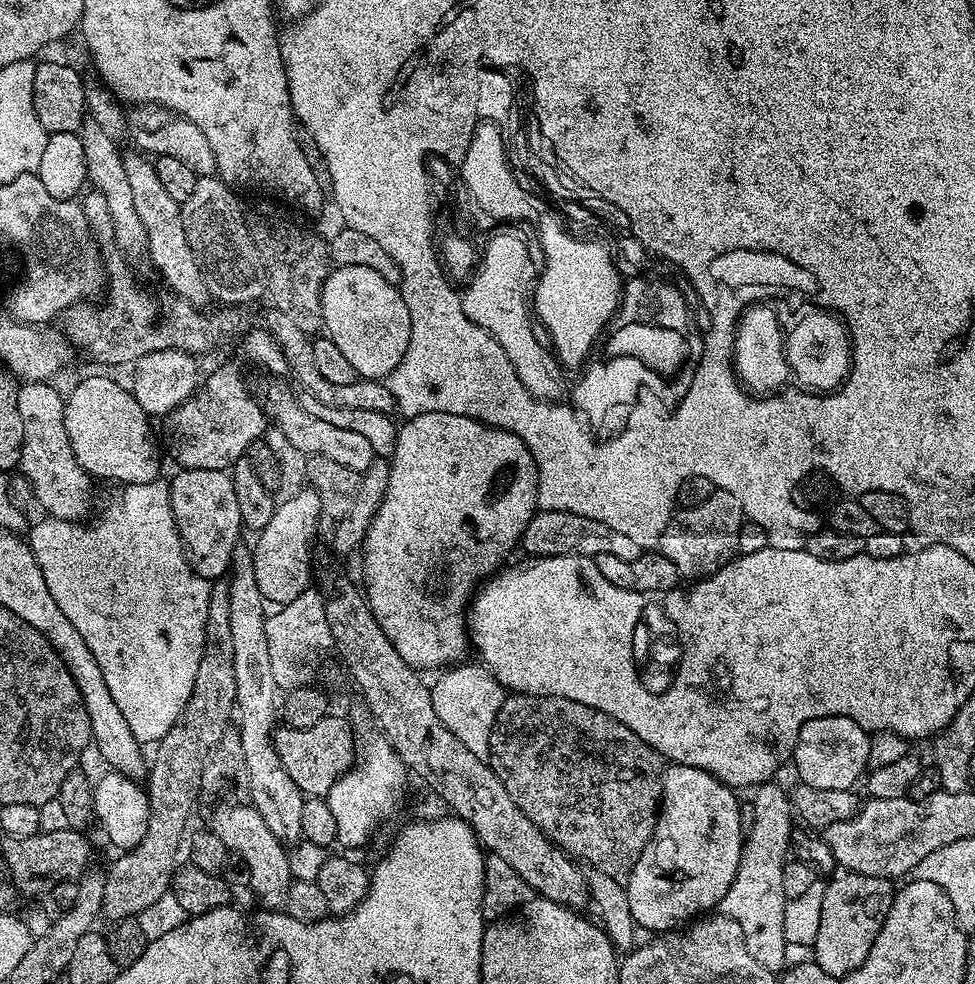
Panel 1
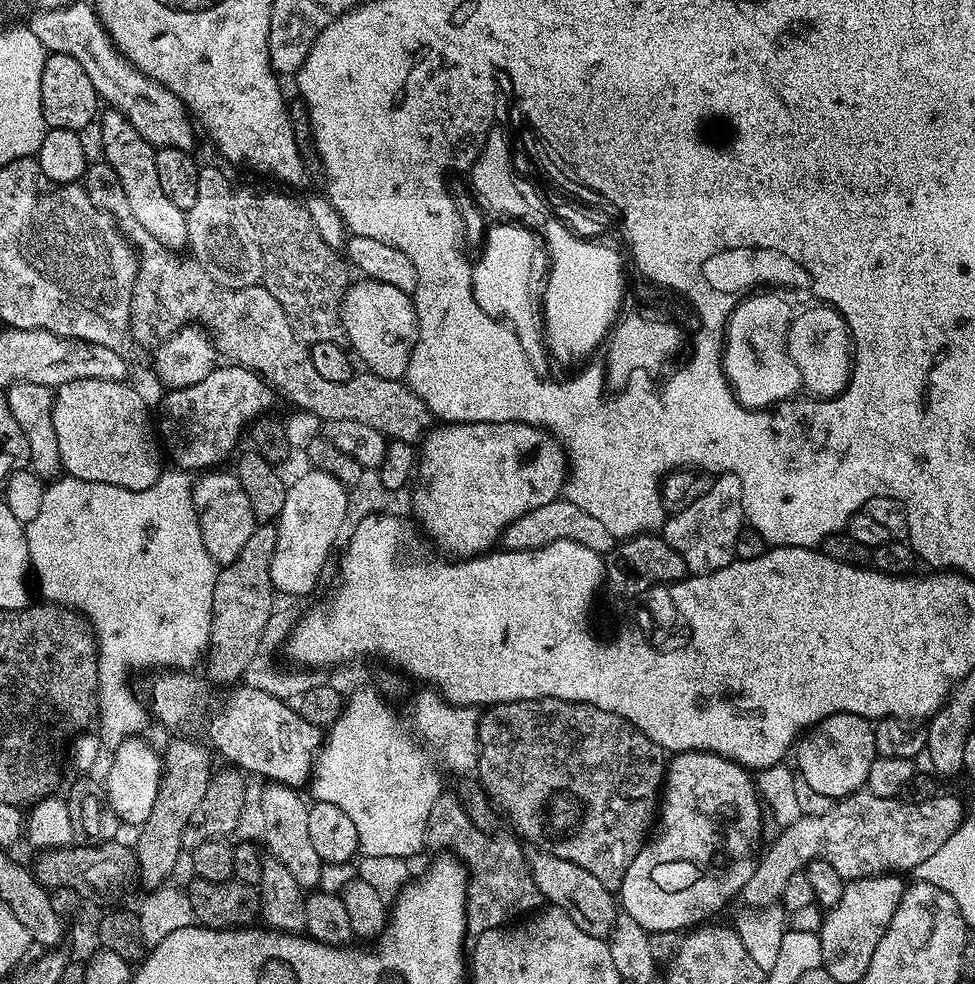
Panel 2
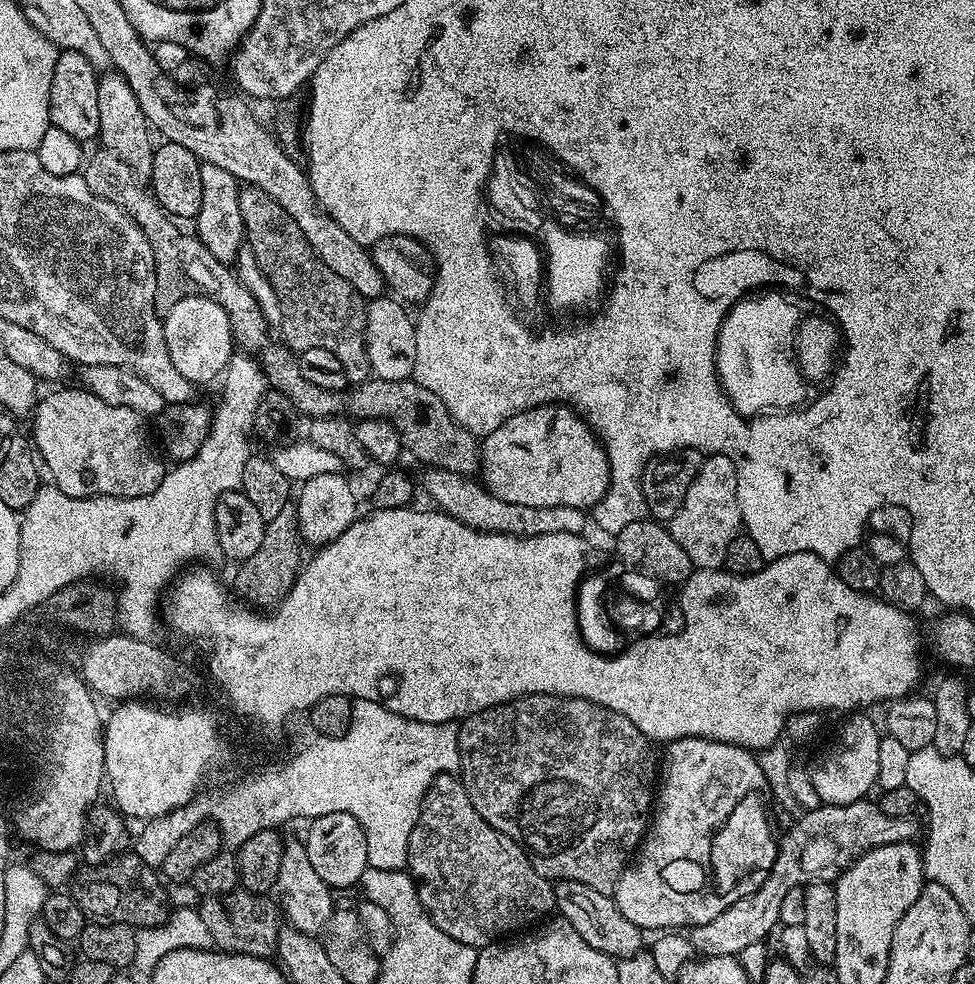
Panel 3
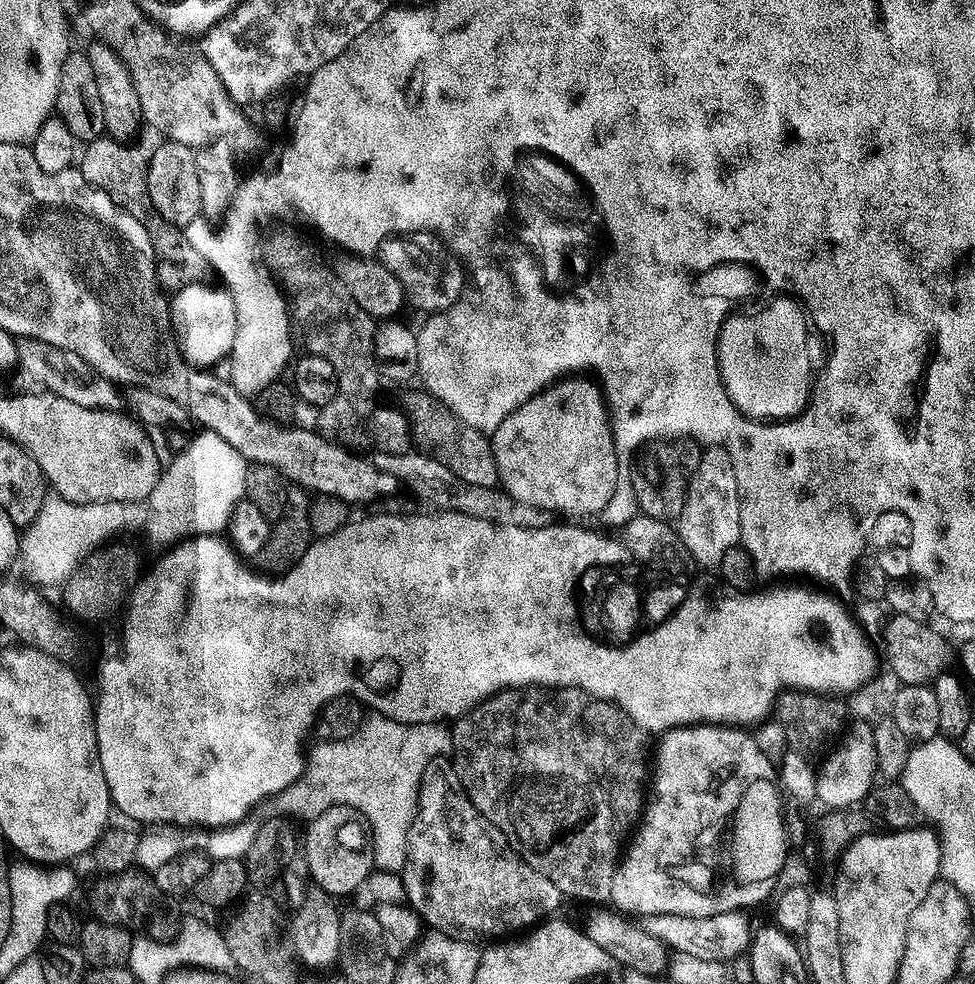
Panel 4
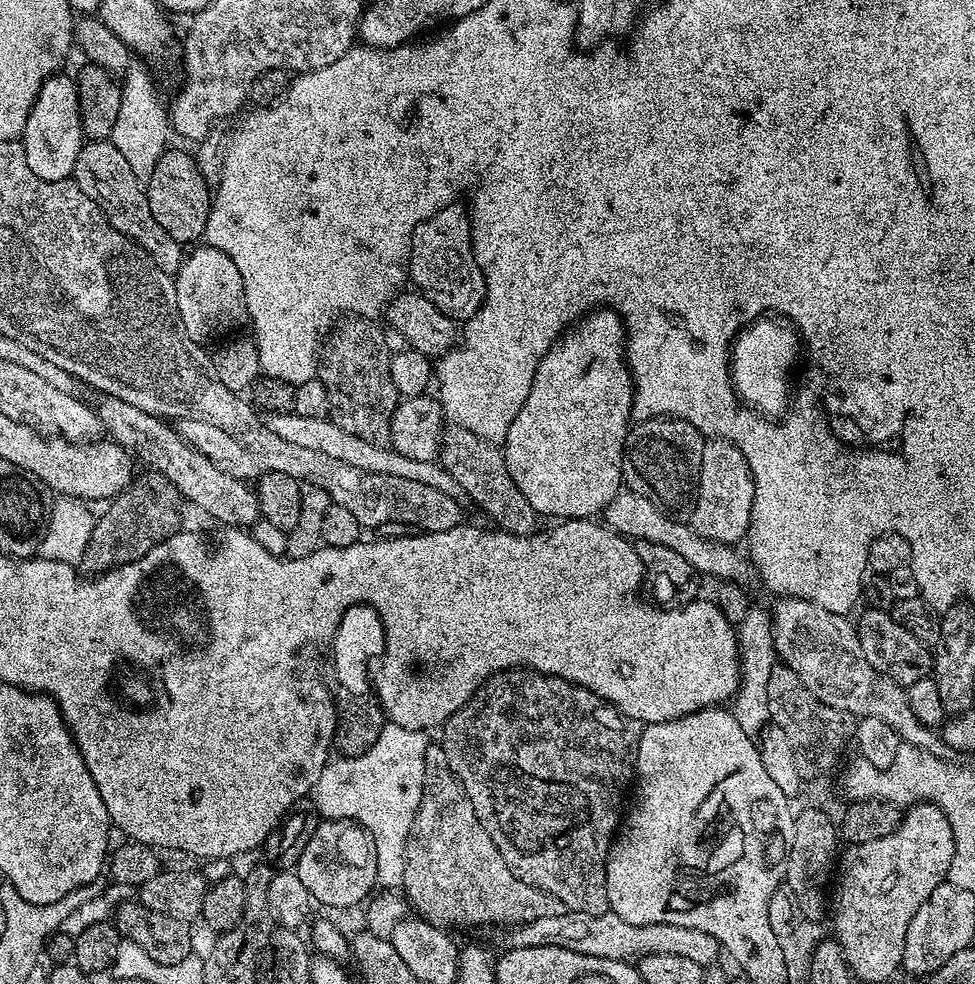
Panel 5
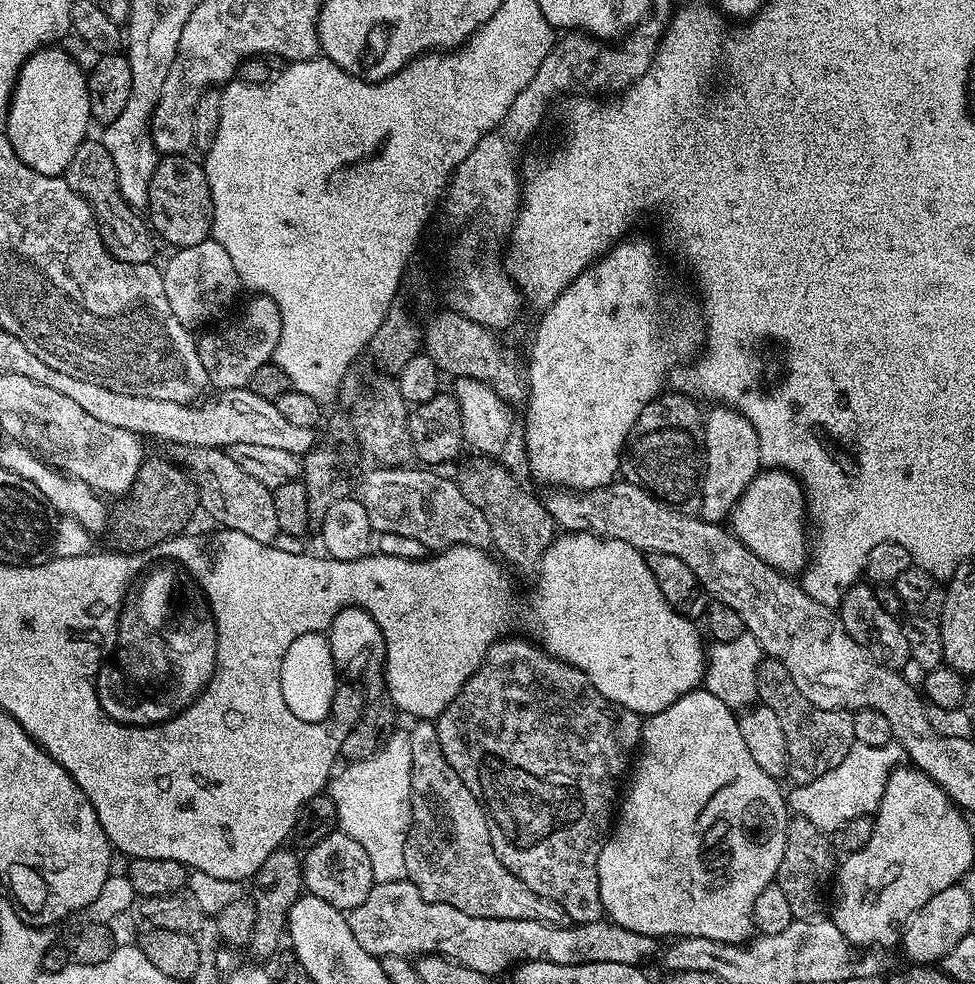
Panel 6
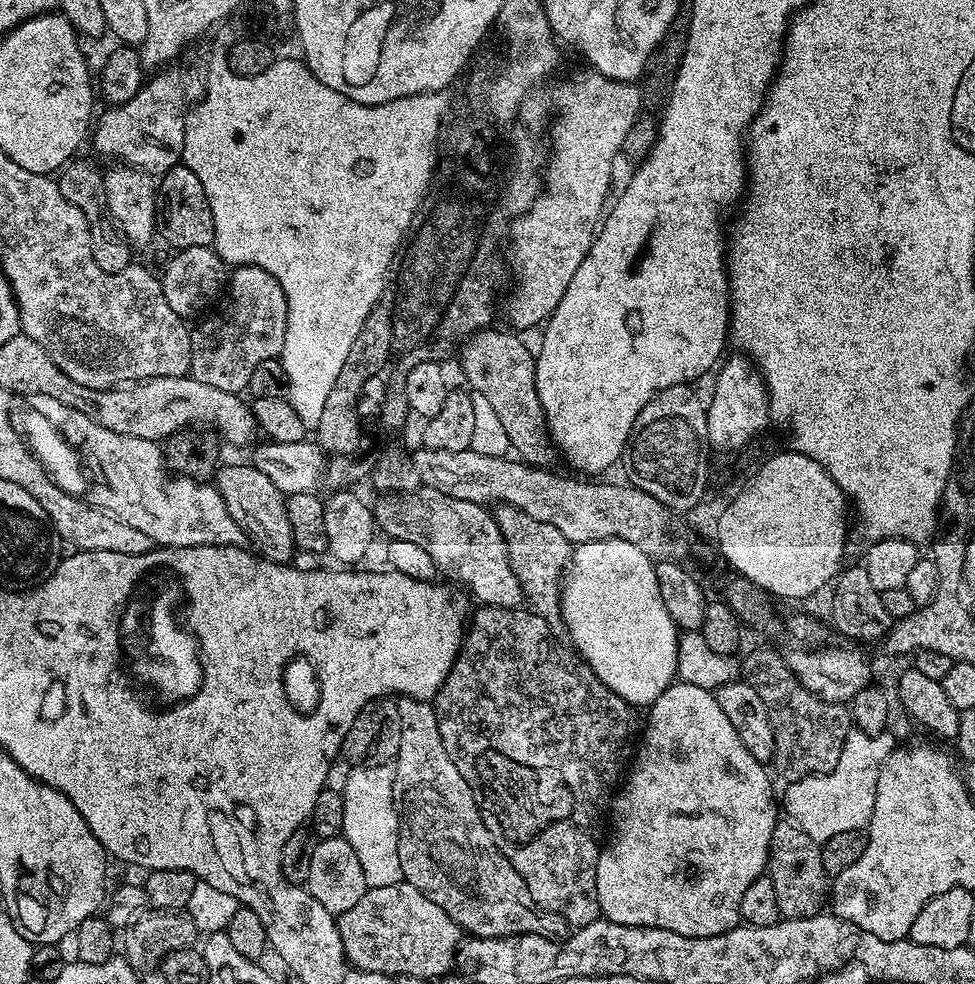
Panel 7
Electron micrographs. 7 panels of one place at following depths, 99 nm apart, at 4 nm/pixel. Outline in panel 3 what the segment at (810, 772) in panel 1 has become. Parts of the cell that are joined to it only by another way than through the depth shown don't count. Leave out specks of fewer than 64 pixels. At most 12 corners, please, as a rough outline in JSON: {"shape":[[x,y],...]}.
{"shape":[[852,714],[811,769],[824,804],[865,799],[877,787],[881,729]]}

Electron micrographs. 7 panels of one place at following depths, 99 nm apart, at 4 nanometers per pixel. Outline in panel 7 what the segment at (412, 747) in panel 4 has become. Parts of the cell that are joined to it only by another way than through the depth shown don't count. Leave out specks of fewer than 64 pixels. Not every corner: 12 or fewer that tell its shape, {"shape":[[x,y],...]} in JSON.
{"shape":[[395,771],[344,780],[343,837],[369,888],[404,880]]}

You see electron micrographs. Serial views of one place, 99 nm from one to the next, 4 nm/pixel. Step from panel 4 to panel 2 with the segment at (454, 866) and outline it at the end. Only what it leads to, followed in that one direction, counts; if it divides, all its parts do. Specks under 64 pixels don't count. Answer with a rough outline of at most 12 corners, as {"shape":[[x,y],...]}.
{"shape":[[441,791],[426,844],[468,870],[469,933],[503,928],[545,898],[521,843]]}

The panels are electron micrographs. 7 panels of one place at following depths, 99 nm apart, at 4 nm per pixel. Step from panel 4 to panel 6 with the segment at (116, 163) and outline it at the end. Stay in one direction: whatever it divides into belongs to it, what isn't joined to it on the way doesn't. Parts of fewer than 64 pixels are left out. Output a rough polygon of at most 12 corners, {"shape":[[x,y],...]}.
{"shape":[[99,139],[74,150],[64,181],[92,208],[115,260],[149,263],[157,241],[122,198]]}

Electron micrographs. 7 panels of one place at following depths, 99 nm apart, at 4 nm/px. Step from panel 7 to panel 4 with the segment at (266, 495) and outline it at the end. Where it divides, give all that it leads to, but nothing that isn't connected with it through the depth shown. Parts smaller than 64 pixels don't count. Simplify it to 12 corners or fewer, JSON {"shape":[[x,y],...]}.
{"shape":[[41,340],[16,345],[33,385],[90,410],[125,397],[78,354]]}

